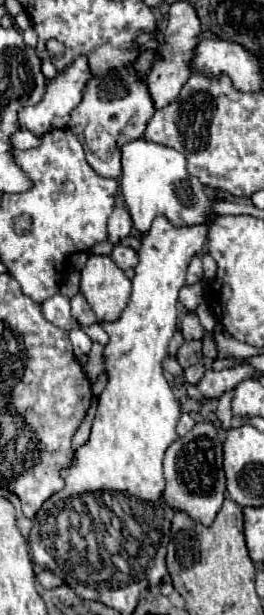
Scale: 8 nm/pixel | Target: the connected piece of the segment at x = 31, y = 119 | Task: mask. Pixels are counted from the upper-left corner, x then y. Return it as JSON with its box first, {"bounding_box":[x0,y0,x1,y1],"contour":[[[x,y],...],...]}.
{"bounding_box":[18,56,92,138],"contour":[[[78,56],[70,66],[66,66],[66,70],[58,72],[52,80],[48,80],[44,98],[38,104],[26,106],[26,108],[22,108],[18,112],[18,126],[20,126],[20,130],[28,130],[28,132],[38,134],[42,138],[50,130],[54,130],[54,126],[66,128],[68,122],[70,122],[72,110],[82,102],[82,94],[86,90],[86,82],[90,78],[92,78],[92,74],[90,74],[90,64],[86,62],[86,56]]]}

